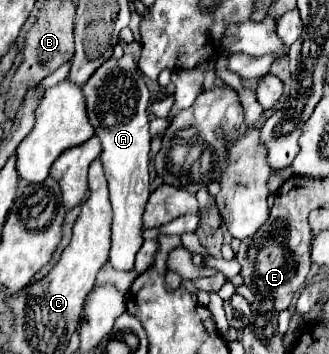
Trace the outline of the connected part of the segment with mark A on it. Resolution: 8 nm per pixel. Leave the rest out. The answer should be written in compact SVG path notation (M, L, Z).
M133 56L109 58L83 84L89 122L101 140L101 164L109 182L109 200L113 206L113 246L109 262L117 270L131 270L135 254L141 248L141 214L149 198L149 90L139 74Z

